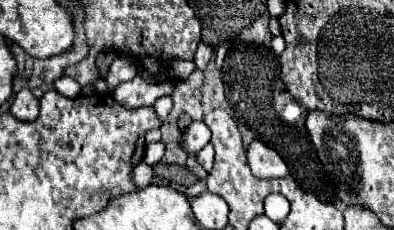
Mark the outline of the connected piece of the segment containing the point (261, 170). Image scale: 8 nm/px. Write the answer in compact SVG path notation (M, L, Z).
M254 140L248 146L248 164L256 178L282 178L288 174L286 162L276 154L276 150L268 148L260 140Z

